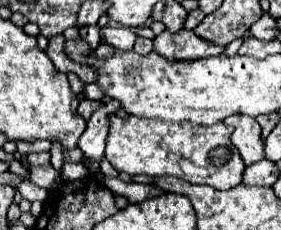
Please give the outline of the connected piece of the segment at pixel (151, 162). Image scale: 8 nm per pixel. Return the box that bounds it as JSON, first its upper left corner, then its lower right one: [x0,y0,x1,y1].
[104,114,244,190]

